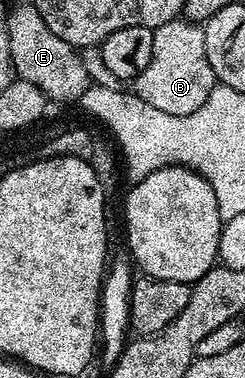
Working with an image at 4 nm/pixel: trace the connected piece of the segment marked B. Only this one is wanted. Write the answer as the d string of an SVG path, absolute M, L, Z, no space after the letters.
M180 18L155 28L153 34L153 57L145 70L135 77L133 91L149 106L165 114L184 117L204 105L217 83L205 54L204 30L198 23Z

